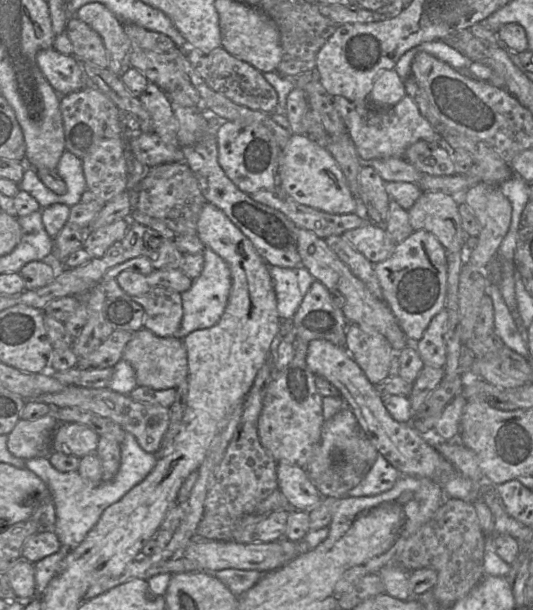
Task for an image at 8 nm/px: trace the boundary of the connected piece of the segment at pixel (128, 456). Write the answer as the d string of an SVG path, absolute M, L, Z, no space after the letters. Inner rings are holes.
M129 433L120 442L121 463L115 477L109 482L93 486L85 481L78 471L60 472L48 460L48 457L33 458L25 461L26 469L37 475L48 487L56 510L53 531L62 547L70 550L77 547L96 525L102 513L110 505L122 499L133 487L141 483L154 469L157 463L155 454L144 451Z

